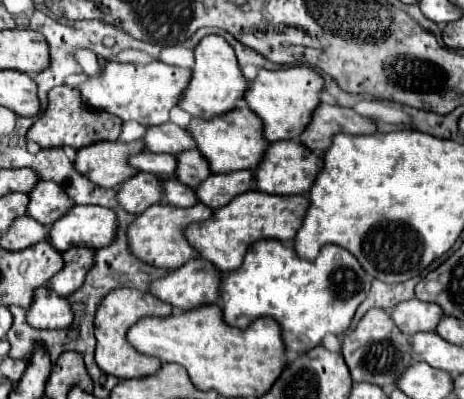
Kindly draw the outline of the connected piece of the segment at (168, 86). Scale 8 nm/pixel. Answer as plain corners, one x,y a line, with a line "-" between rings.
152,60
146,66
108,62
98,78
90,78
78,88
82,92
82,100
90,108
110,112
122,120
136,120
144,128
150,128
168,122
168,112
180,102
180,92
188,88
190,78
192,74
188,68
170,66
160,60

